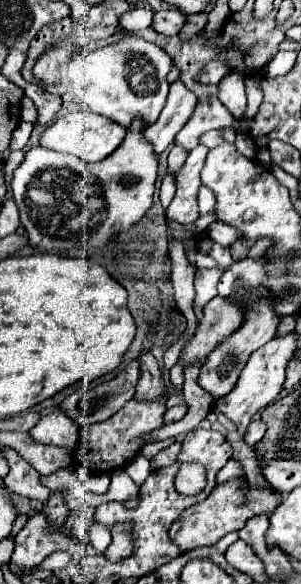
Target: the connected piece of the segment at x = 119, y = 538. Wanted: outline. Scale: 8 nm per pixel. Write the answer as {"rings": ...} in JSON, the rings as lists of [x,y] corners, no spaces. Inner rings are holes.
{"rings":[[[116,523],[116,525],[110,529],[110,531],[112,531],[112,543],[110,543],[108,549],[104,551],[106,559],[118,563],[118,561],[134,555],[134,541],[132,541],[132,537],[130,537],[130,533],[132,533],[130,527],[132,527],[130,523],[128,523],[128,525],[126,525],[126,523]]]}

